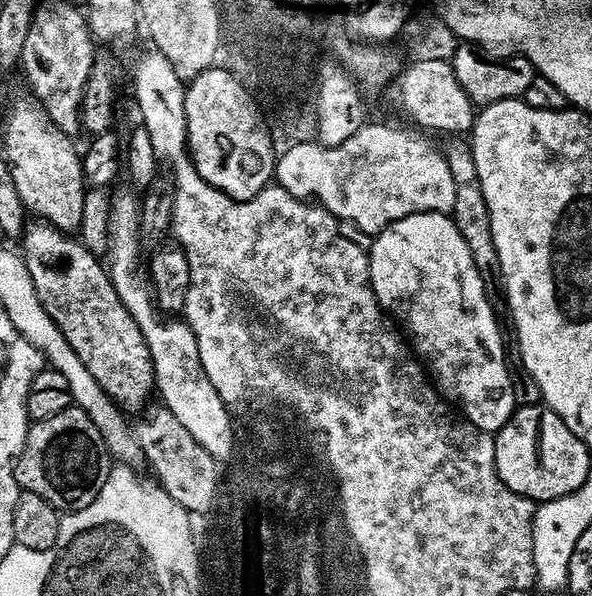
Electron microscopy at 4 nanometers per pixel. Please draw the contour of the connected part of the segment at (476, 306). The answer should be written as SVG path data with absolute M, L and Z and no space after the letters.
M418 212L393 222L384 232L380 232L378 236L372 239L369 259L371 262L371 289L375 291L375 296L379 299L379 307L388 317L394 318L396 316L407 327L408 333L406 332L406 335L409 337L410 347L413 349L414 355L421 361L422 367L429 373L439 395L454 405L473 426L477 426L483 432L497 433L517 409L513 398L513 386L509 382L509 374L503 357L505 337L499 333L499 324L495 321L497 313L495 309L489 306L489 302L485 298L481 274L477 274L477 266L473 266L473 258L469 255L469 246L465 246L465 238L461 238L452 217L445 212Z

